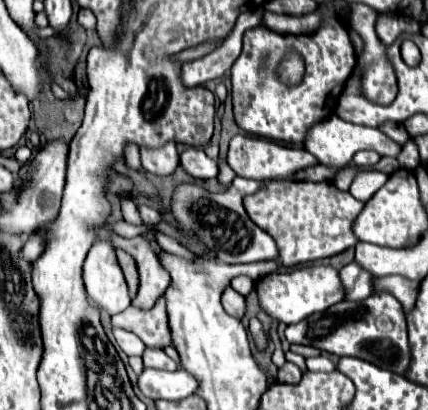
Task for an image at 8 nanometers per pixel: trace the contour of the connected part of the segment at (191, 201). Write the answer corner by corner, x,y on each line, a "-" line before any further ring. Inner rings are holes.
235,177
235,181
223,193
207,193
203,187
191,187
191,183
179,185
173,195
171,211
175,219
197,233
197,237
209,247
215,249
217,259
225,263
257,263
257,261
273,261
277,259
277,243
275,239
259,229
243,209
243,195
255,193
259,189
259,181

